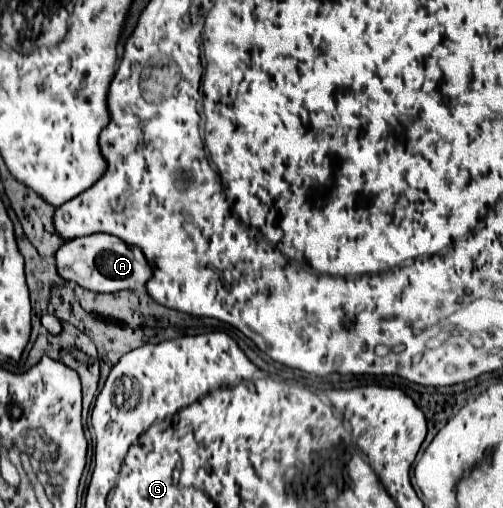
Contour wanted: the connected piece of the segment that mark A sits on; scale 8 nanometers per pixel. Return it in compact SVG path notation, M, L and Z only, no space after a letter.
M91 234L91 236L67 240L59 248L55 262L57 262L59 274L67 282L75 282L93 292L143 290L153 272L147 258L141 254L141 248L129 246L117 236L109 236L109 234Z

